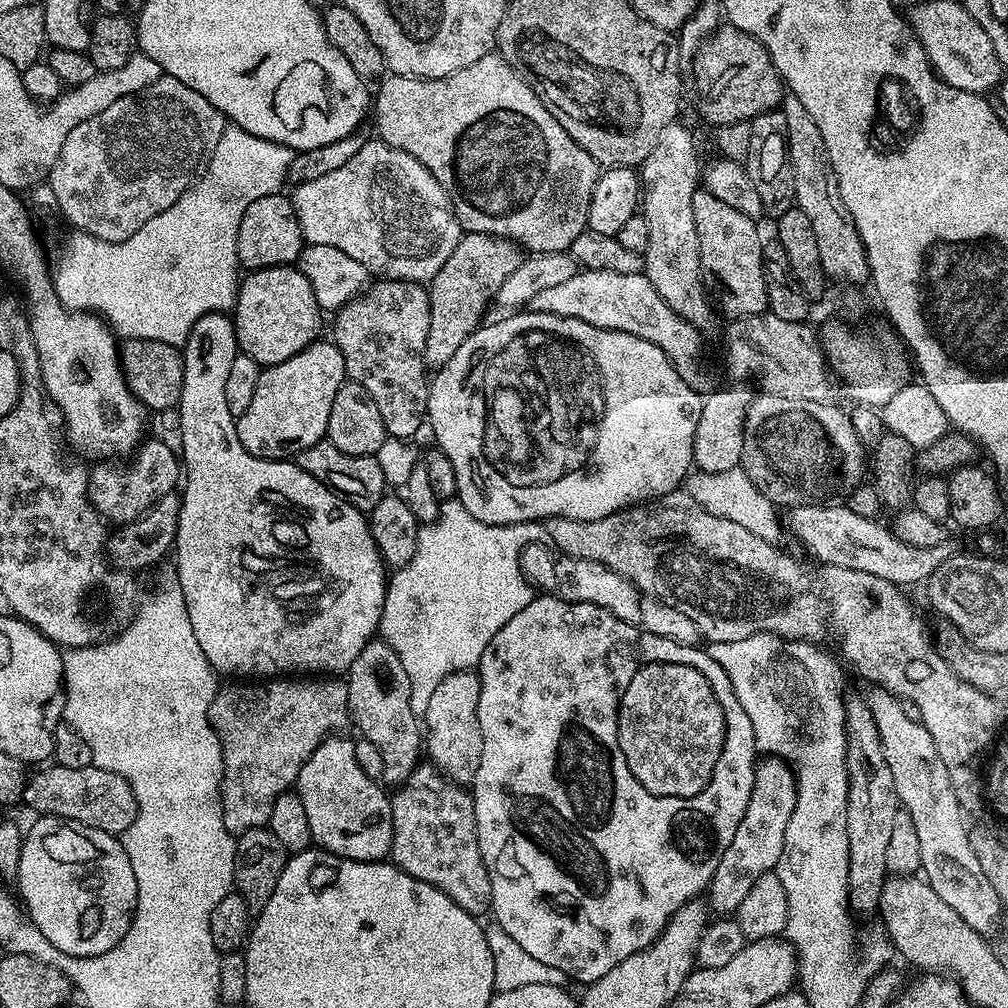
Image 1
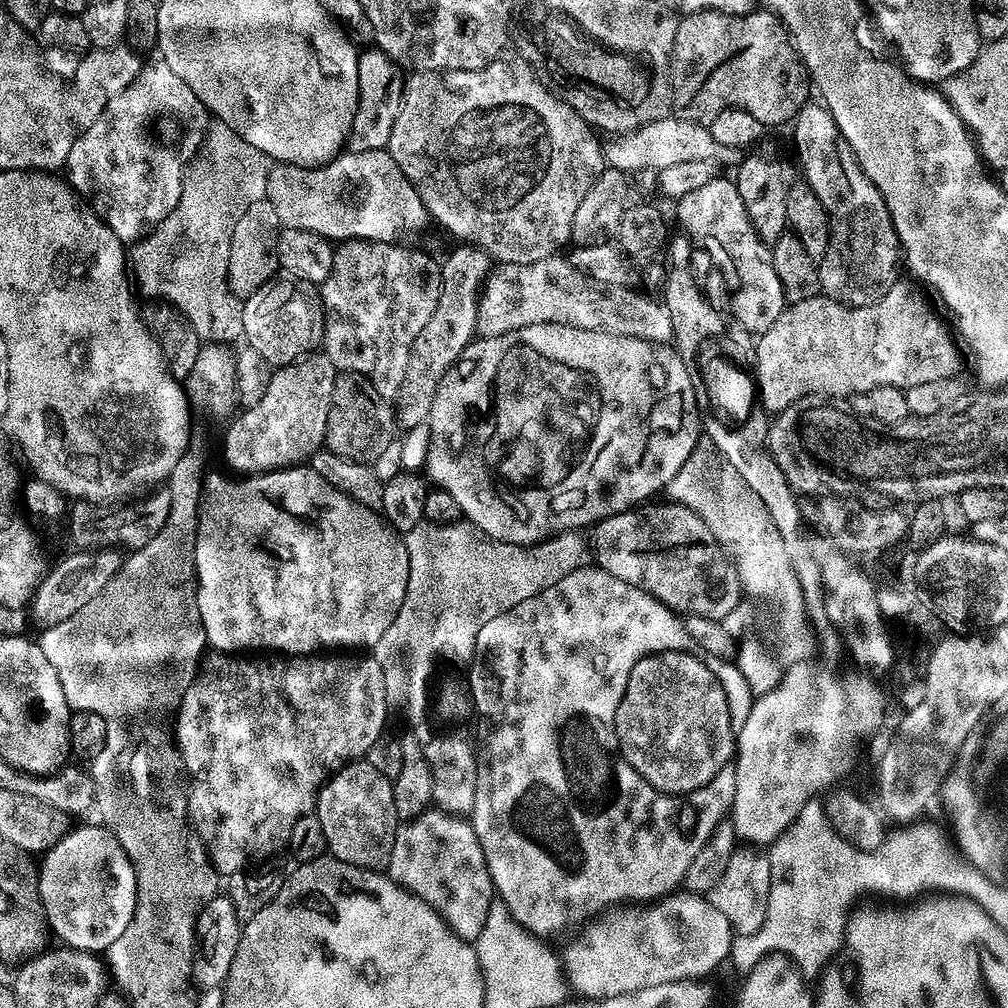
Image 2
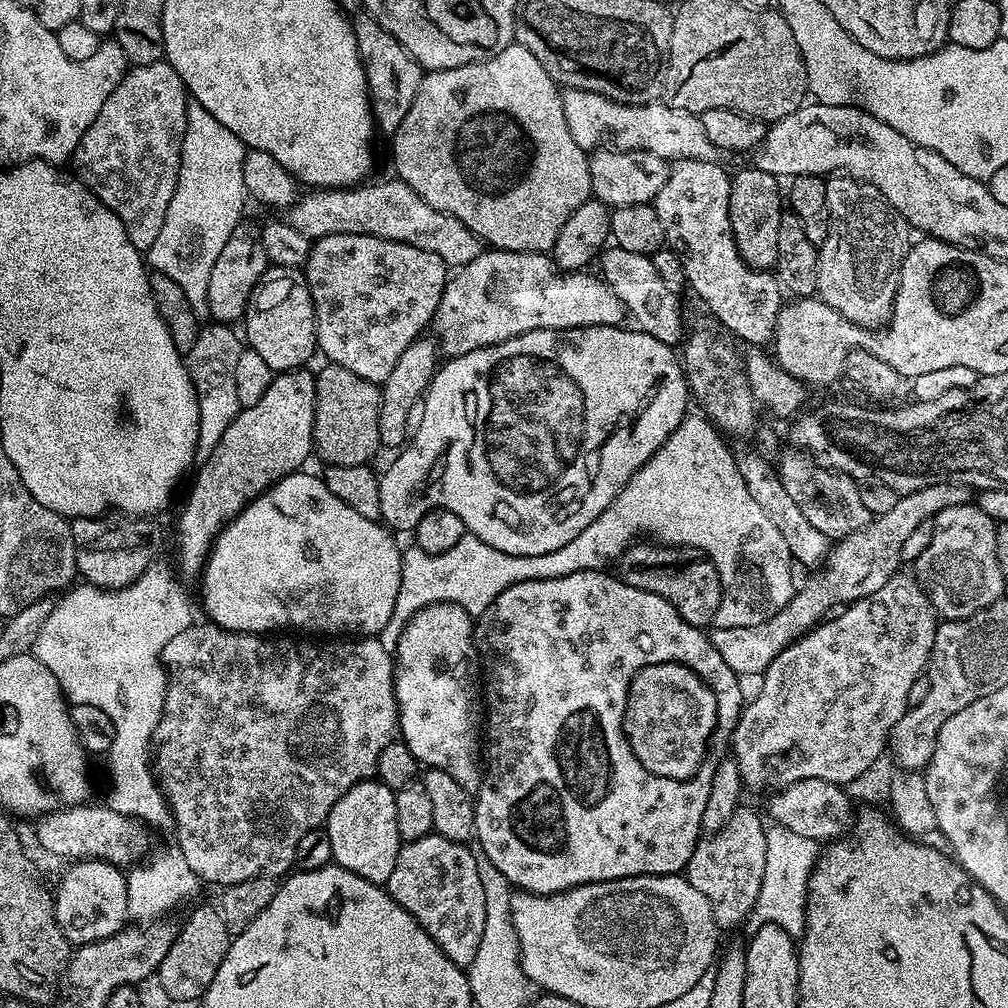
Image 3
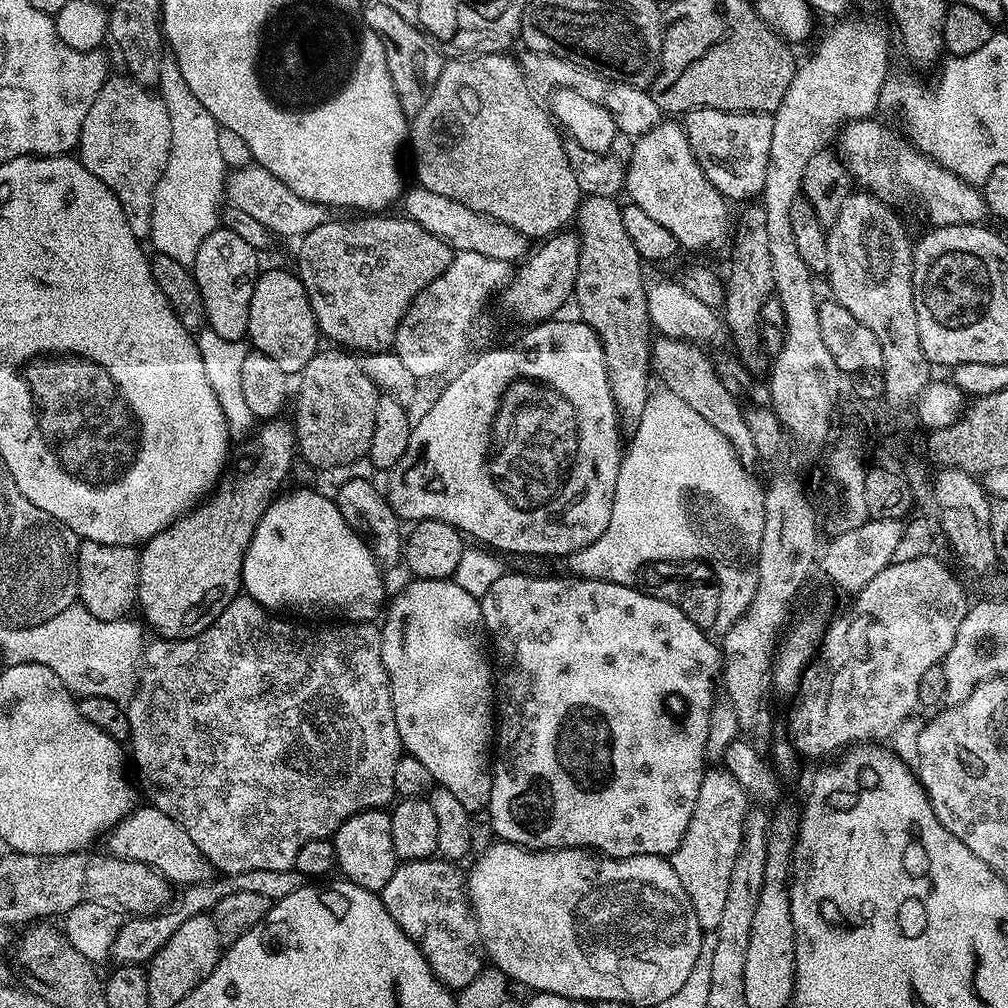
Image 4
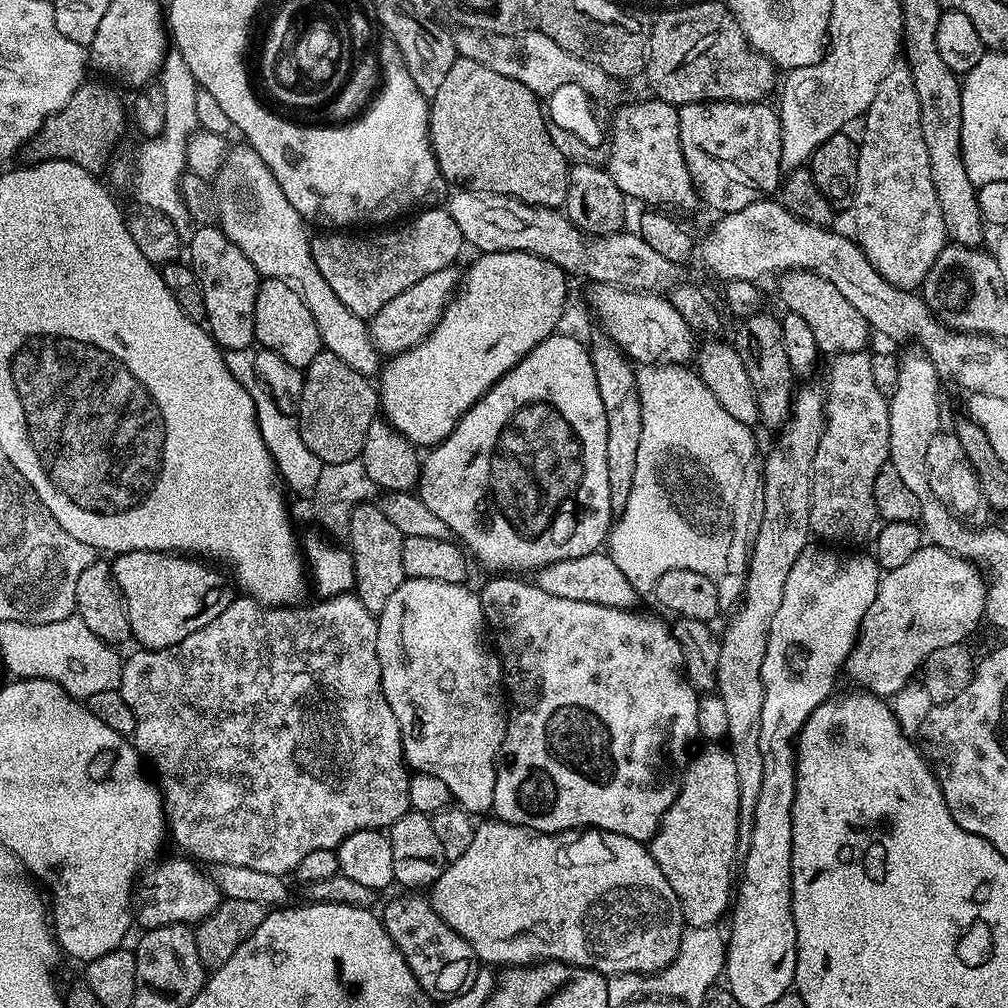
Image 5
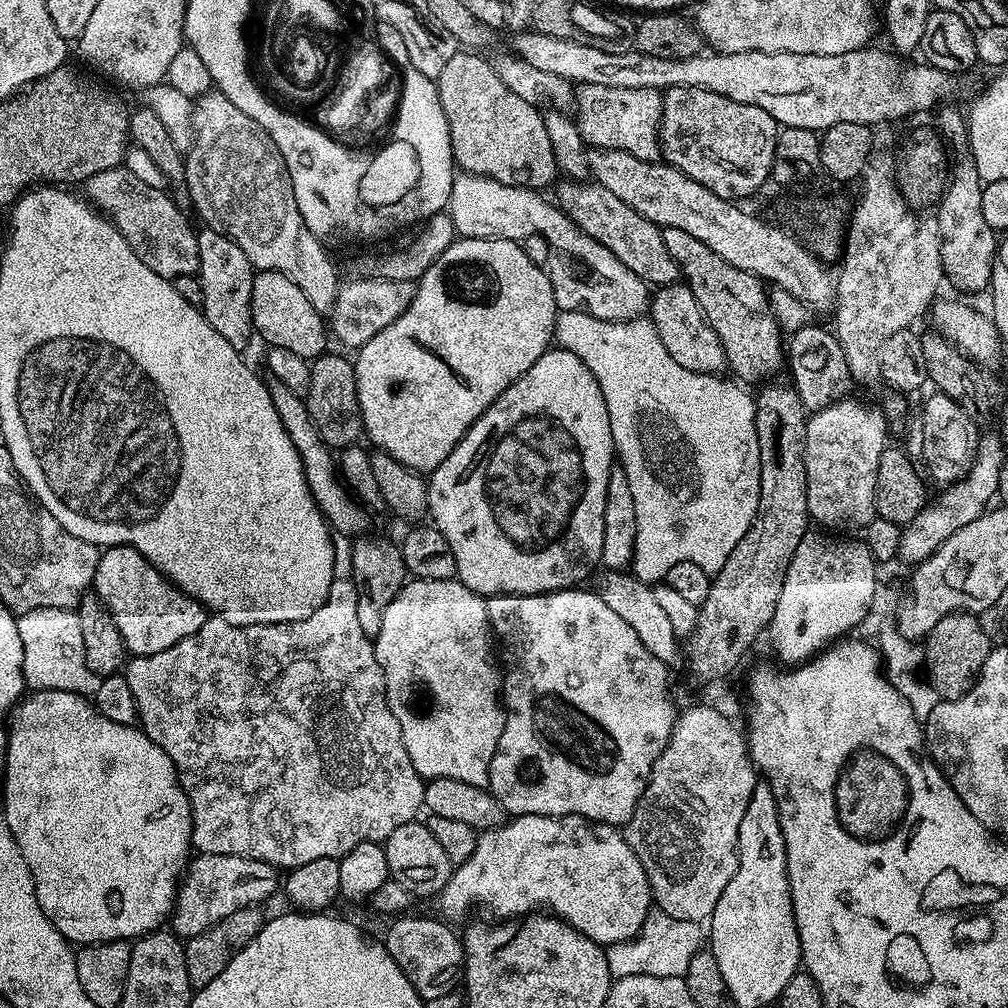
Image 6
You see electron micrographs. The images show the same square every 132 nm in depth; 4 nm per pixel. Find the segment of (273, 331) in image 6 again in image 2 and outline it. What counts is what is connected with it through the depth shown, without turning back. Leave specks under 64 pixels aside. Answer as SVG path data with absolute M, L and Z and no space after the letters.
M273 278L263 284L257 292L250 294L244 301L242 310L243 339L247 347L258 350L266 362L273 366L292 364L295 360L302 360L305 356L315 353L321 347L324 339L324 307L320 305L317 289L305 286L291 278Z

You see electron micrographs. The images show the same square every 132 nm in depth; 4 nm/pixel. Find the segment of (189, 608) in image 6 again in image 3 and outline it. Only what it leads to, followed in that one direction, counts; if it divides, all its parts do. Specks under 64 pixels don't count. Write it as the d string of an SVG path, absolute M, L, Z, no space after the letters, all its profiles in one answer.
M307 367L273 375L266 394L254 406L241 408L226 434L195 469L192 489L176 520L176 564L181 577L199 577L216 536L254 498L282 478L301 471L314 452L316 377Z

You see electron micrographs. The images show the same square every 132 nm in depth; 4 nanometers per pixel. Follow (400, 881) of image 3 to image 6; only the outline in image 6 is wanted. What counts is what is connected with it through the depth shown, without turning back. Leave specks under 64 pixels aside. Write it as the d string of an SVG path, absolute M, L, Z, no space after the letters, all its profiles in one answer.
M404 914L393 919L382 935L384 948L398 962L398 970L406 974L410 986L414 986L421 1000L427 1002L453 991L452 984L461 979L464 966L464 941L451 923L443 919L431 920L428 916Z

